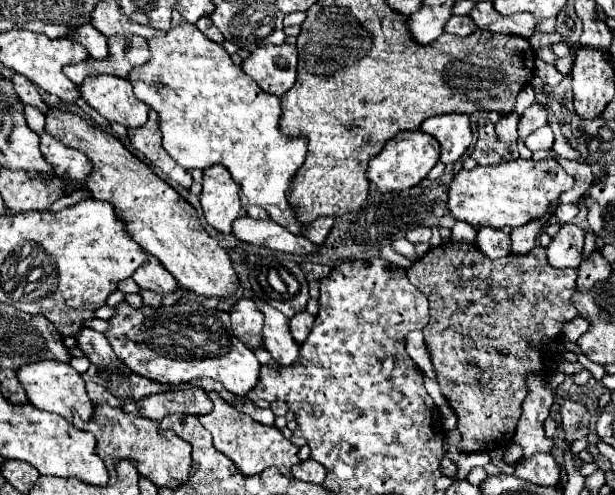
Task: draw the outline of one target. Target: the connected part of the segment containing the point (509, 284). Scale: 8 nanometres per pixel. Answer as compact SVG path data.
M445 243L445 245L439 245L439 247L431 247L429 253L423 257L423 259L417 259L415 265L411 269L407 269L407 277L409 281L421 291L427 295L429 299L429 309L431 309L431 319L429 323L425 325L423 329L423 335L425 335L425 345L429 349L429 355L431 355L431 361L435 365L435 371L437 371L437 383L441 385L441 393L445 395L445 399L449 401L449 405L453 407L453 411L457 413L457 431L461 433L461 441L459 441L459 451L461 453L479 453L479 451L493 451L497 447L503 447L503 445L509 445L513 439L513 433L515 433L515 427L517 427L517 421L521 417L521 405L527 397L527 377L529 375L541 375L543 379L549 377L549 373L553 371L551 367L547 367L547 359L555 357L549 349L547 349L547 343L549 341L555 341L555 343L563 343L563 325L573 321L575 317L579 317L579 311L575 309L571 297L575 293L575 279L577 279L577 271L575 269L555 269L549 265L547 261L547 251L545 247L541 245L535 245L529 253L525 255L519 255L519 253L511 253L503 259L487 259L479 247L471 245L471 243Z

